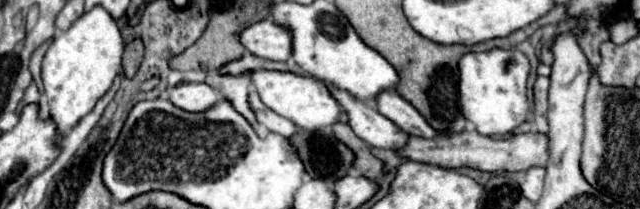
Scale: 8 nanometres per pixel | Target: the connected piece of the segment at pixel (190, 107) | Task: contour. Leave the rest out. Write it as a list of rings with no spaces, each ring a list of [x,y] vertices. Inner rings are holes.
[[[187,81],[183,85],[169,89],[169,101],[185,111],[197,113],[197,111],[207,111],[211,105],[215,105],[217,95],[207,83]]]

